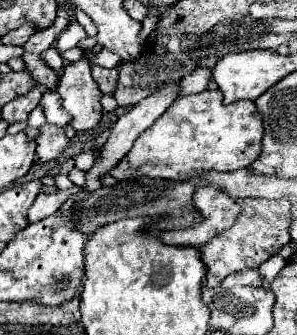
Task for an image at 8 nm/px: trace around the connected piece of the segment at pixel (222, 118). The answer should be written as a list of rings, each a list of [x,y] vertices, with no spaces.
[[[221,90],[179,96],[167,112],[137,138],[131,152],[109,174],[117,180],[137,180],[141,176],[193,180],[207,170],[239,170],[259,158],[261,138],[263,122],[255,102],[239,100],[235,104],[223,104]]]

